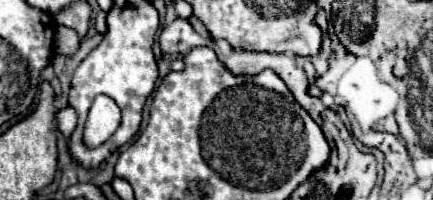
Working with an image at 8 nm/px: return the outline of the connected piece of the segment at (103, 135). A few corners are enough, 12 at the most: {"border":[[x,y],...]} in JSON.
{"border":[[98,95],[84,123],[84,145],[116,133],[120,107]]}

